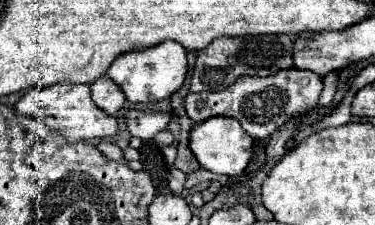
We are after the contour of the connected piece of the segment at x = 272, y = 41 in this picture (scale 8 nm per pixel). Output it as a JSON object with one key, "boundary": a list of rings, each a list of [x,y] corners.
{"boundary":[[[246,36],[246,38],[216,38],[206,50],[196,54],[196,66],[192,72],[192,92],[220,92],[232,86],[240,76],[270,76],[280,70],[292,68],[294,36]]]}

